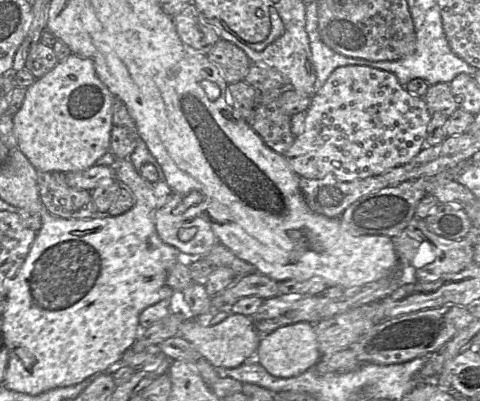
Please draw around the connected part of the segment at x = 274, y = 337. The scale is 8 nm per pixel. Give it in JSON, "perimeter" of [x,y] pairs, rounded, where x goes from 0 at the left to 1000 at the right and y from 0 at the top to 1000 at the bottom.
{"perimeter":[[[621,803],[544,838],[531,893],[560,933],[581,943],[613,940],[654,915],[667,895],[667,875],[652,808]]]}

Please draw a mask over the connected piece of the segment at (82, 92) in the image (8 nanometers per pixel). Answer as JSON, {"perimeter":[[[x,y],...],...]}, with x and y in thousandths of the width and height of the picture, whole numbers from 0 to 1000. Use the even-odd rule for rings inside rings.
{"perimeter":[[[156,135],[121,155],[98,185],[56,219],[48,259],[27,287],[27,327],[40,372],[77,429],[146,431],[198,411],[229,369],[235,237],[206,200],[192,150]]]}

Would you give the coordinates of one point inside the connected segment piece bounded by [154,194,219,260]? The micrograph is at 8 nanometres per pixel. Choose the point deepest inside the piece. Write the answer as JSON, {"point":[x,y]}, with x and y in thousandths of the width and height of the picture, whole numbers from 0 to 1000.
{"point":[404,594]}

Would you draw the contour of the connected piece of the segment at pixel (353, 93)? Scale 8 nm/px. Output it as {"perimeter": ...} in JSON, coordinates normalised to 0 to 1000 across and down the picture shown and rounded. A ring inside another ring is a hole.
{"perimeter":[[[713,165],[648,242],[633,324],[592,389],[627,444],[692,439],[729,454],[792,436],[852,404],[881,372],[896,297],[883,244],[848,227],[819,182]]]}

